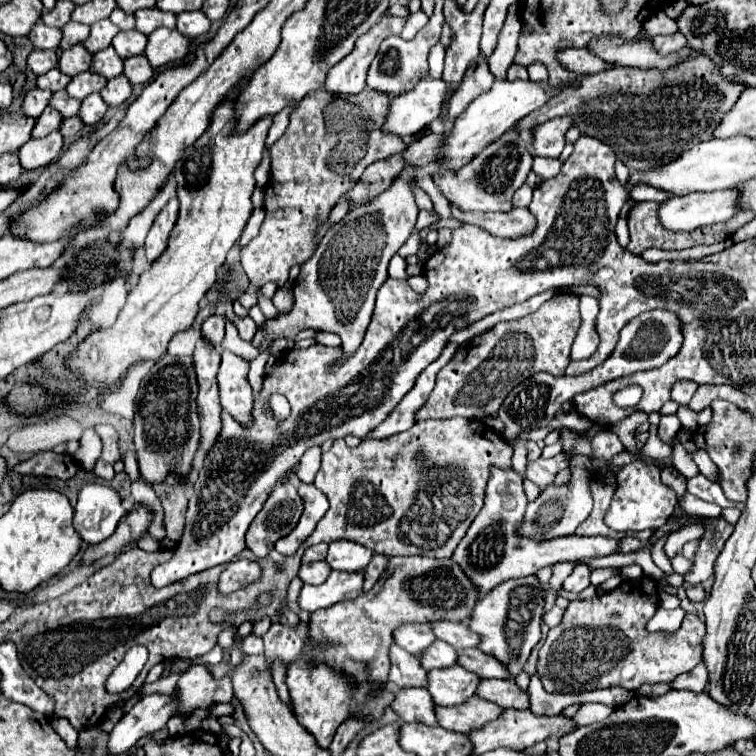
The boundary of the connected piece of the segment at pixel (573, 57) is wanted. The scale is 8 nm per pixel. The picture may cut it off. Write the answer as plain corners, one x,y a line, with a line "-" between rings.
568,48
568,50
558,54
558,60
562,62
564,68
574,70
580,76
602,72
602,70
614,66
614,64
606,64
606,60
602,60
600,56
594,56
594,52
590,52
588,48
582,48
582,50

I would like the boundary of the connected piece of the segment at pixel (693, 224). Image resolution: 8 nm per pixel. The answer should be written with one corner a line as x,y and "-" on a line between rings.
732,190
694,192
694,194
688,194
688,196
680,196
680,198
670,198
670,200
664,200
660,204
658,220
666,230
690,232
690,230
700,228
700,226
710,226
710,224
718,224
718,222
730,220
738,212
736,200
738,200
738,192
732,192

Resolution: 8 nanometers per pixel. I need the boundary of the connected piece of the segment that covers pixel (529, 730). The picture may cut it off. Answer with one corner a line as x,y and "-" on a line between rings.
506,708
502,710
502,716
498,716
498,720
492,720
490,724
486,724
486,728
478,728
478,732
468,732
466,736
472,740
474,744
474,754
484,754
488,750
494,748
514,748
514,750
522,750
528,746
534,746
536,742
548,738
548,736
564,736
568,732
576,730
576,724
570,718
564,716
534,716
530,710
514,710
514,708

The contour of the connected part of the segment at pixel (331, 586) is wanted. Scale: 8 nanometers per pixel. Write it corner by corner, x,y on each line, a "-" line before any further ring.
330,572
328,580
318,586
304,584
298,596
298,606
306,612
316,612
320,608
334,606
336,602
356,598
362,592
364,574
362,572

